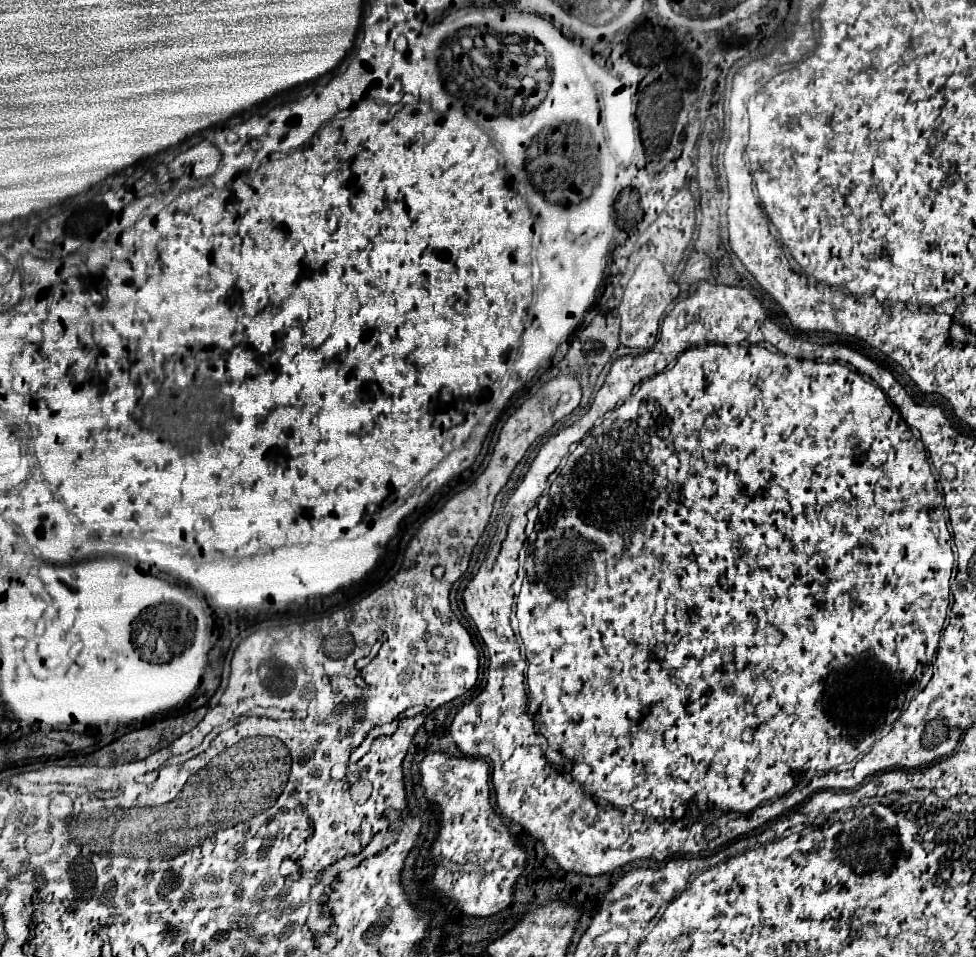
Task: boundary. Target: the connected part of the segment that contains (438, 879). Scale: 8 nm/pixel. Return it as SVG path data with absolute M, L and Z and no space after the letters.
M430 752L420 763L420 771L426 797L438 803L442 811L442 827L430 851L448 863L448 873L434 873L434 887L448 895L462 913L474 917L490 917L510 907L516 881L526 871L528 855L522 839L510 833L490 805L488 763L484 759Z

